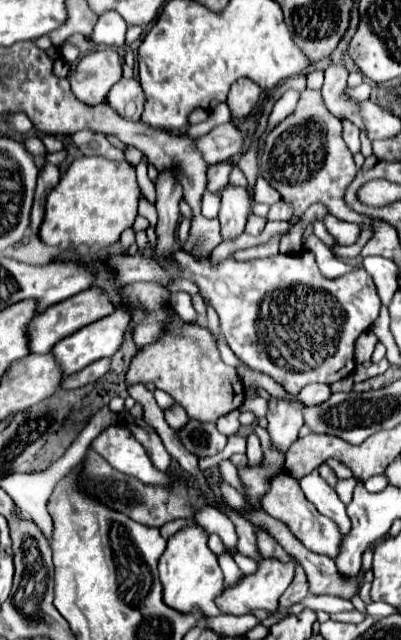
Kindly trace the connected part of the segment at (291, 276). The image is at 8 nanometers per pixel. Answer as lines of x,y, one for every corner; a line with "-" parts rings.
300,251
296,255
276,255
276,257
270,257
270,259
254,259
254,261
246,261
246,263
240,263
240,261
234,261
234,259
226,259
222,261
218,267
212,267
210,265
210,259
208,261
196,261
194,257
188,257
184,253
176,253
176,261
180,261
180,267
184,269
184,279
192,279
194,283
198,283
200,287
200,295
202,299
214,307
214,311
218,313
220,317
220,329
222,329
222,335
228,343
228,347
234,351
234,355
244,363
248,365
250,369
254,371
260,371
264,375
270,375
276,383
280,383
286,393
292,395
292,399
280,399
280,397
272,397
268,399
268,433
270,433
270,439
272,443
278,447
278,449
288,449
296,439
298,439
298,431
302,429
304,425
304,415
302,415
302,409
306,407
300,399
296,399
296,395
300,393
302,387
306,387
308,383
334,383
334,381
340,381
344,377
348,377
352,371
354,371
354,343
356,339
360,337
360,333
368,331
370,325
378,319
380,315
380,297
364,297
364,269
362,267
356,267
352,273
346,273
342,277
336,277
336,279
328,279
320,273
318,265
316,265
316,259
314,259
314,253
312,251

